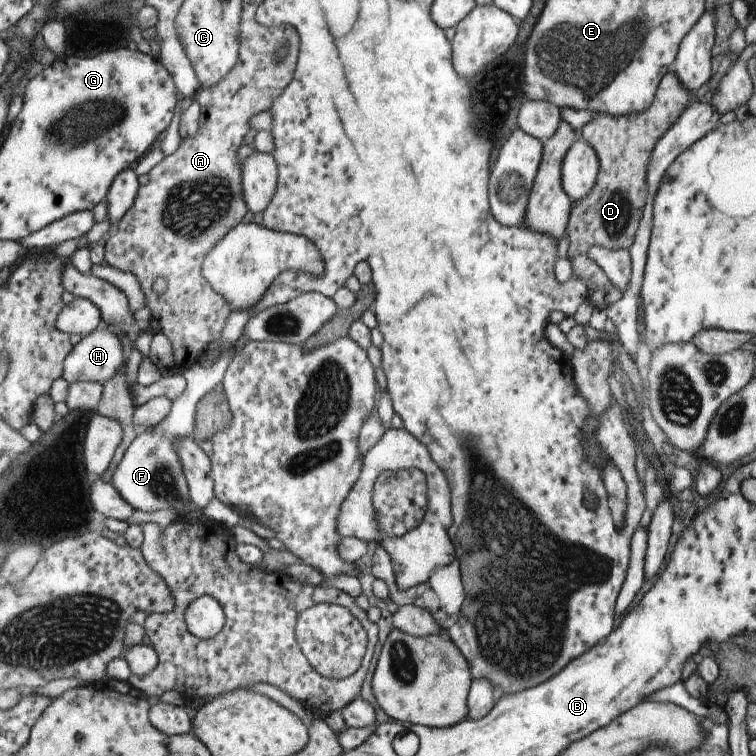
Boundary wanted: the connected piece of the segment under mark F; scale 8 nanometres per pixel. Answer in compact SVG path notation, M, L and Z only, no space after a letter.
M234 343L227 352L223 352L219 356L211 368L206 369L195 363L191 368L183 371L185 390L181 392L180 396L171 400L167 416L161 422L157 422L155 426L144 431L140 430L133 438L123 457L119 460L119 464L115 466L115 470L111 470L111 478L109 478L109 484L115 488L119 497L123 498L123 502L127 502L129 508L145 513L159 510L173 510L176 513L181 512L187 502L191 502L187 482L185 482L173 442L177 442L177 438L181 440L181 438L187 438L192 434L197 402L209 390L220 385L225 370L237 351Z

